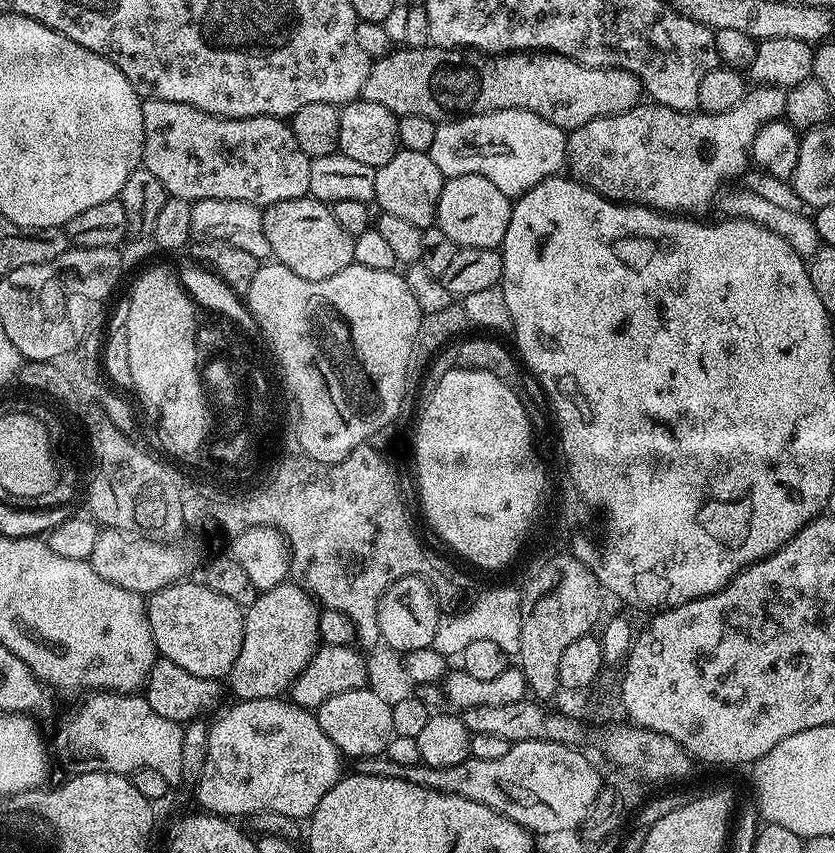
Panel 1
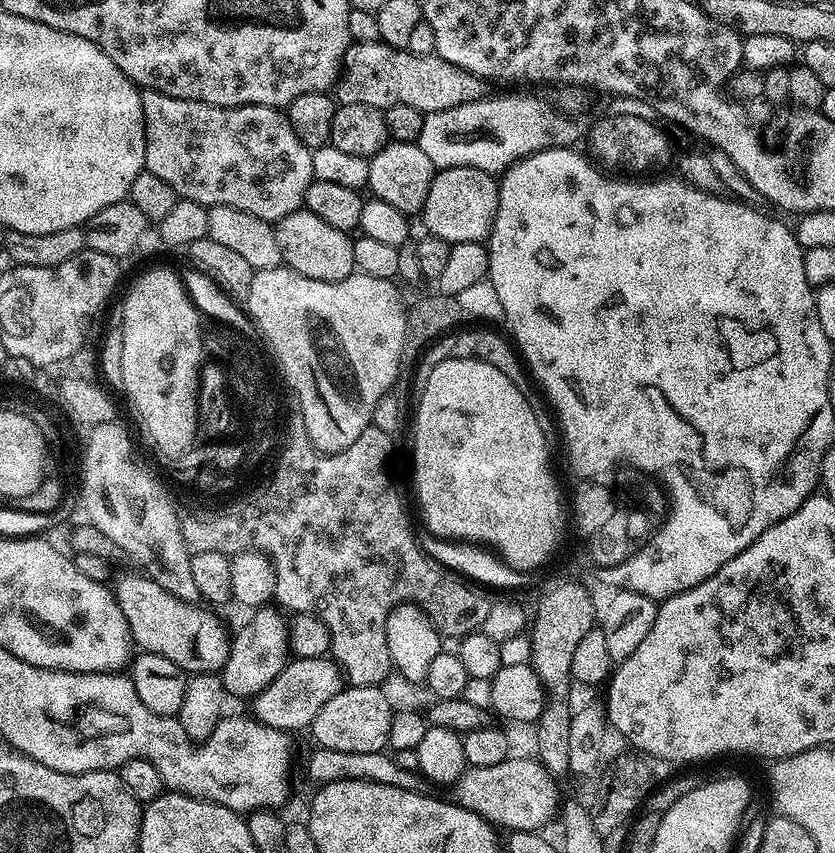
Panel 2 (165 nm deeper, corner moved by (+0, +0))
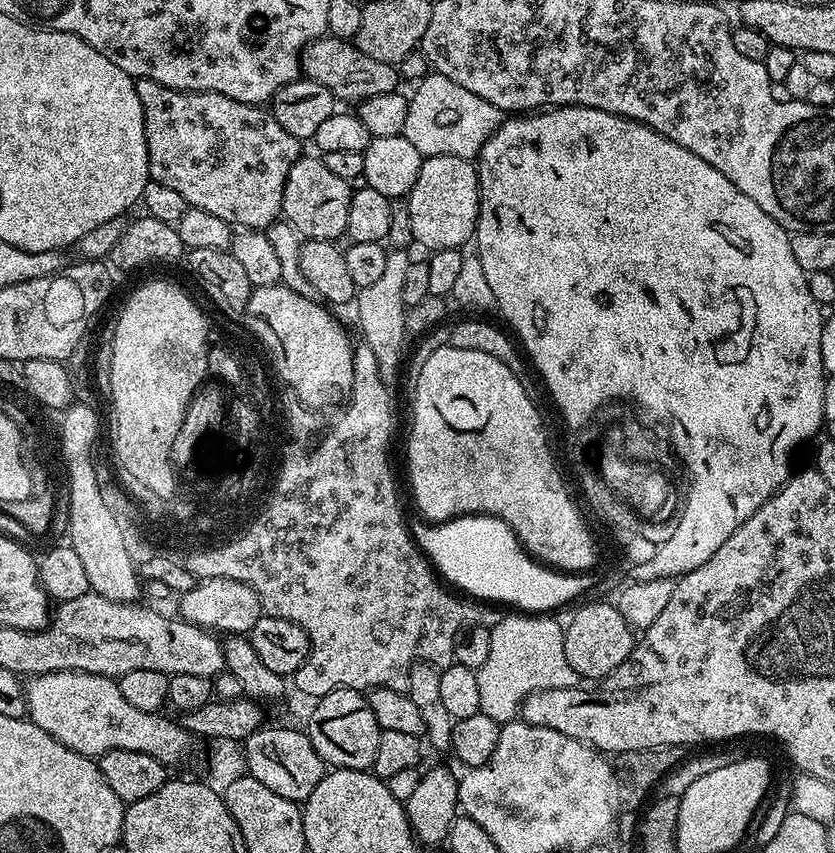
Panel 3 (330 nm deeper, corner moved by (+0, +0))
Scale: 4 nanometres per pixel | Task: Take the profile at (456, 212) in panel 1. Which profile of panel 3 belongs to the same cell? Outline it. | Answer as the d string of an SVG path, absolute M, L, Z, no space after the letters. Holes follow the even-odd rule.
M450 154L426 156L418 170L418 182L414 182L406 197L410 210L412 239L417 245L435 250L437 248L460 248L473 239L476 219L480 209L480 173L477 165L466 158L454 158Z

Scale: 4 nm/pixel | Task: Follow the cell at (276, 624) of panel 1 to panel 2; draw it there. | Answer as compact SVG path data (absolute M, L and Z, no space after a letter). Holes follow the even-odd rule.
M265 606L253 611L249 615L252 617L249 618L248 625L237 636L235 634L231 637L228 646L228 657L222 671L219 673L219 678L224 683L224 691L229 697L245 696L245 698L251 698L257 696L259 692L266 690L266 686L270 686L270 682L274 682L274 678L278 678L278 674L284 669L284 665L288 663L290 659L288 651L288 627L285 617L282 618L279 614L281 615L272 606Z

